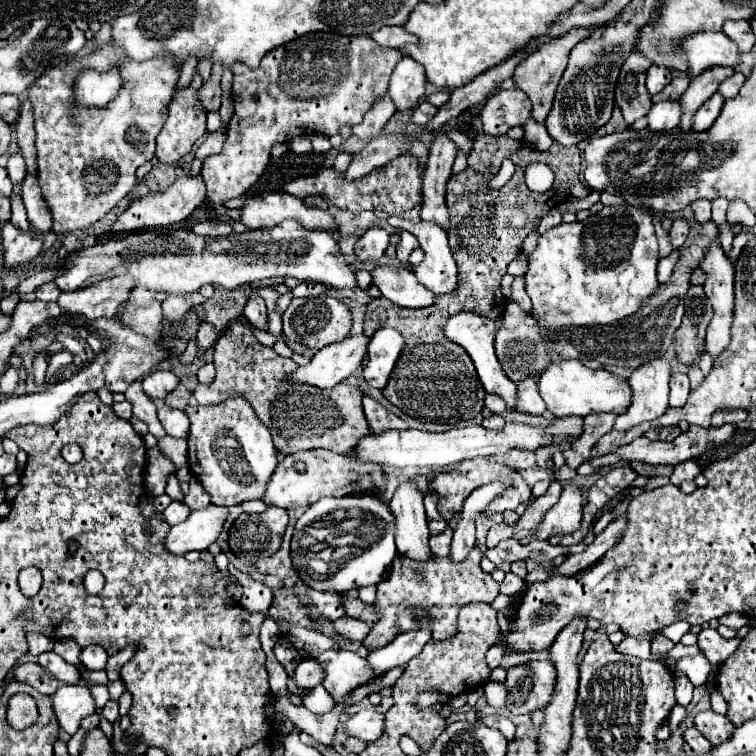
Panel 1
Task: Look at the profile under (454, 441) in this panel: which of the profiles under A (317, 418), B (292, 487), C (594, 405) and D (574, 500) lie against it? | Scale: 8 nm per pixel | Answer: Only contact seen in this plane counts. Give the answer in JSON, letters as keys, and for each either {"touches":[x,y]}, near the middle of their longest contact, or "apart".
{"A":{"touches":[356,442]},"B":{"touches":[362,461]},"C":{"touches":[571,416]},"D":"apart"}

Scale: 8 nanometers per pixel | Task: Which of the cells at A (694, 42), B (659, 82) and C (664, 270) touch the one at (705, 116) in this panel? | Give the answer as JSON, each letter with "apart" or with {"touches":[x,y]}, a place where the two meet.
{"A":"apart","B":"apart","C":"apart"}

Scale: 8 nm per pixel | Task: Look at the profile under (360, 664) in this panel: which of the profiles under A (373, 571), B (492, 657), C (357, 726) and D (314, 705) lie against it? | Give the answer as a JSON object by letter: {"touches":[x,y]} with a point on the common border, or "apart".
{"A":"apart","B":"apart","C":"apart","D":{"touches":[328,692]}}

